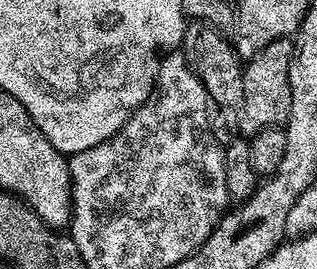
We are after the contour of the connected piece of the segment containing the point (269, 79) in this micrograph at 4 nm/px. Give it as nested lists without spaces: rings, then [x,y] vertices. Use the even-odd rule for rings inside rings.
[[[289,38],[270,42],[258,51],[243,67],[242,106],[240,107],[237,131],[250,138],[262,129],[283,127],[290,110],[289,62],[292,60],[295,43]]]

